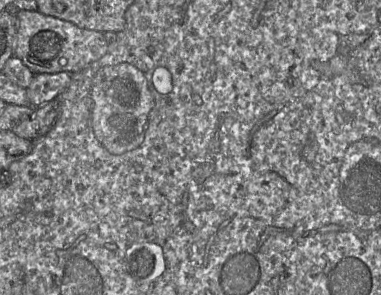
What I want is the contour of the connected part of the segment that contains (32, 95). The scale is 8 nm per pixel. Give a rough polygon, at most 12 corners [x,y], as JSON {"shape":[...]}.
{"shape":[[36,73],[26,88],[32,107],[54,100],[71,73]]}

